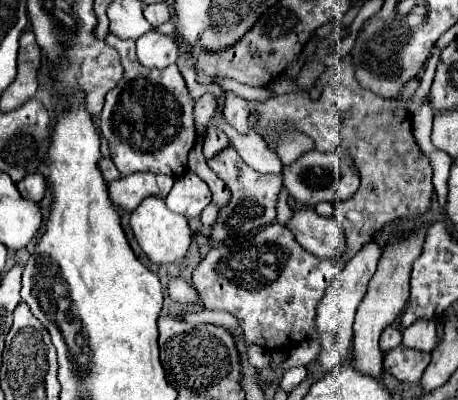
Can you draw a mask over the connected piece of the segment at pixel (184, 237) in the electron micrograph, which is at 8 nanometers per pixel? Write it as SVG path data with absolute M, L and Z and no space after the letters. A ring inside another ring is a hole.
M148 197L144 199L132 213L130 217L130 227L134 231L134 237L138 239L138 245L142 247L142 251L146 253L146 257L156 263L156 265L166 265L166 263L174 263L180 261L192 241L192 231L188 227L186 217L180 217L176 213L172 213L164 199L160 197Z

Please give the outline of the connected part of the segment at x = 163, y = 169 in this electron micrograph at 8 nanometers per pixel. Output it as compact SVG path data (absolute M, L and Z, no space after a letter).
M108 33L106 43L120 53L120 63L124 67L120 85L106 95L100 113L100 133L108 141L114 165L122 175L150 171L178 177L186 171L186 155L196 141L192 115L194 101L178 65L148 69L138 63L132 39L122 41Z

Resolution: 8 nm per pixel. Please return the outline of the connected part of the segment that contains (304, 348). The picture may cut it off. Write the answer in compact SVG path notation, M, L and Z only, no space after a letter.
M306 340L300 343L299 346L293 348L293 355L280 365L280 369L286 370L292 367L303 366L306 367L310 361L316 358L320 352L320 344L318 340Z

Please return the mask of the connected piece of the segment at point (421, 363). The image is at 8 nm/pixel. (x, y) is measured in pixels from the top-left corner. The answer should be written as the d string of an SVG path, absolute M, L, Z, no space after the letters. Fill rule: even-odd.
M398 345L384 353L384 369L404 383L418 383L430 363L430 353Z

